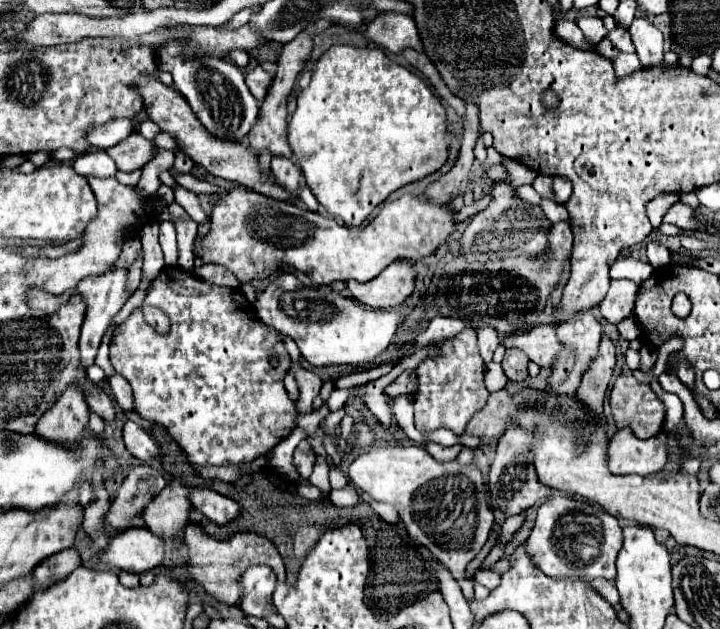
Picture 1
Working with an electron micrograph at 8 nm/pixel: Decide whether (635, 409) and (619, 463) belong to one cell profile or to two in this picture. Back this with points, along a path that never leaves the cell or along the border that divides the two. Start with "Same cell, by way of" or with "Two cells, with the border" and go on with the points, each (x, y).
Two cells, with the border (618, 429), (629, 426), (633, 429), (634, 434), (637, 434), (638, 438), (641, 439), (651, 438), (657, 434), (657, 431), (663, 429)

